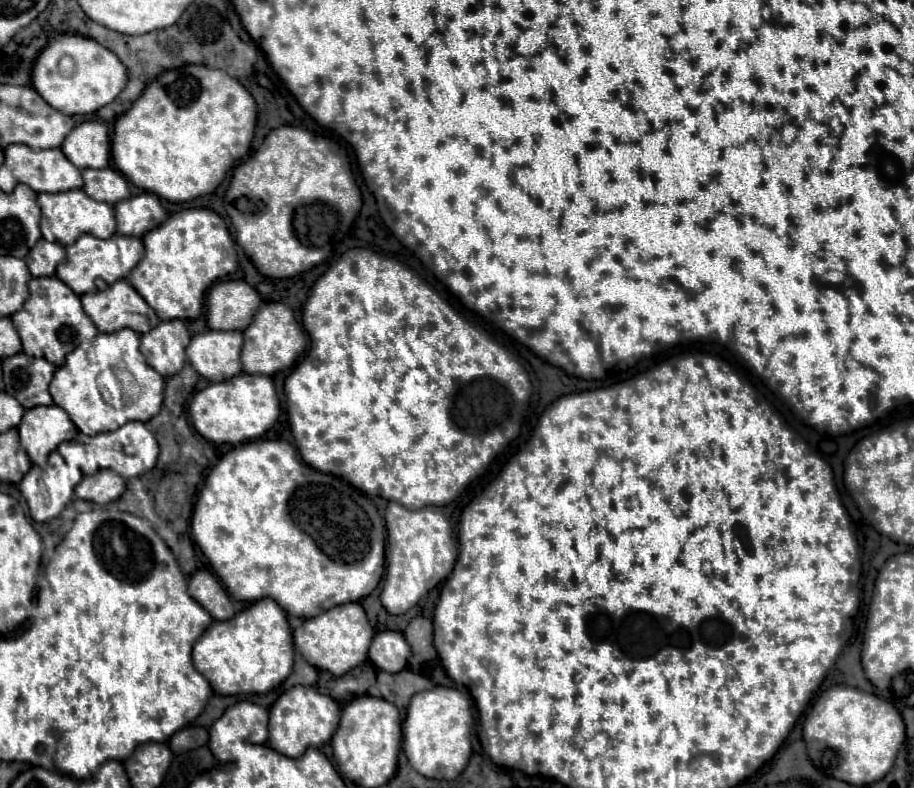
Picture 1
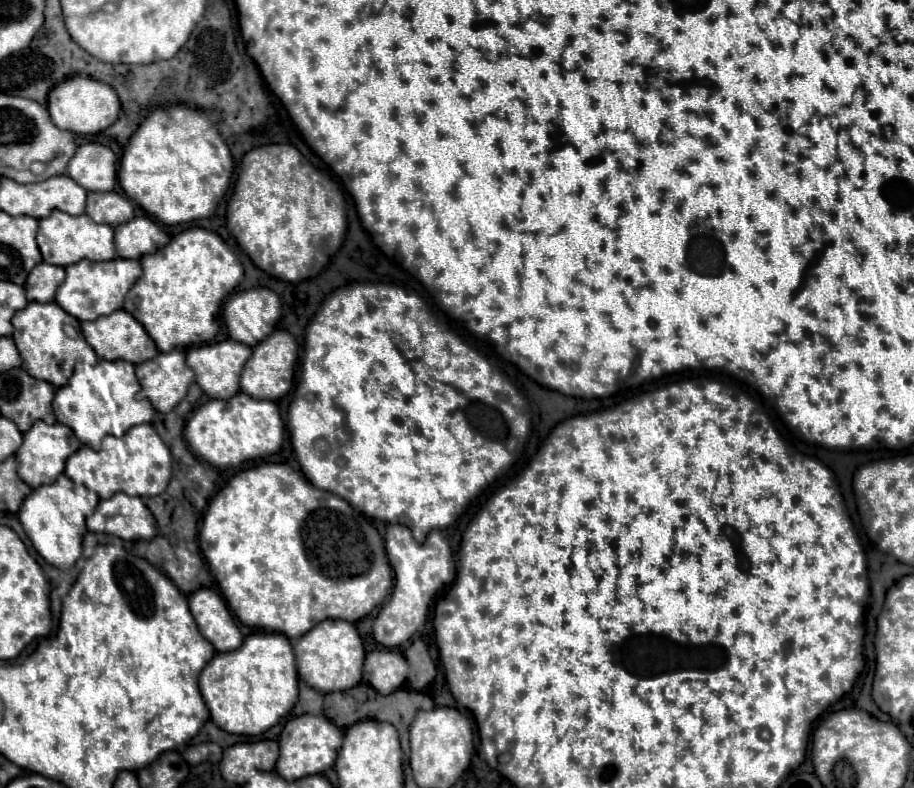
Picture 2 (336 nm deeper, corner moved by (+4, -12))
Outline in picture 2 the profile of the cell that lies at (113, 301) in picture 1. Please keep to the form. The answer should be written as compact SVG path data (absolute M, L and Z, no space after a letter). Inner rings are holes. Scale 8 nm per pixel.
M116 310L98 320L82 322L82 334L84 334L86 342L90 342L90 346L98 354L98 358L102 358L102 360L128 360L132 364L138 364L138 362L146 362L146 360L154 358L154 354L158 354L158 348L156 348L154 340L146 334L144 326L126 310Z

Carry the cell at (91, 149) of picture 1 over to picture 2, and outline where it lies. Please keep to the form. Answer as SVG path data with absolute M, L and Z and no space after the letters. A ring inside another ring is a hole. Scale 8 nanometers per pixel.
M82 144L68 162L68 176L84 190L114 190L116 154L102 144Z

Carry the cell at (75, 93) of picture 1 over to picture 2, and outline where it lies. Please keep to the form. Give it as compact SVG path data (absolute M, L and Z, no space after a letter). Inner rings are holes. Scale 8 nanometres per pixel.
M72 76L66 78L64 82L56 84L50 94L48 94L48 112L52 116L52 122L68 132L74 134L94 134L94 132L102 132L104 128L108 128L110 124L114 124L114 120L120 114L120 100L116 90L106 84L106 82L98 82L90 76Z

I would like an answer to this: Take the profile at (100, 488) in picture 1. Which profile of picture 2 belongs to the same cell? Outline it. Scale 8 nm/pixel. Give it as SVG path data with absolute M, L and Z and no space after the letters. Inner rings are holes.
M122 492L100 500L94 514L86 518L86 526L92 532L106 532L122 540L150 540L156 534L154 516L142 498Z

